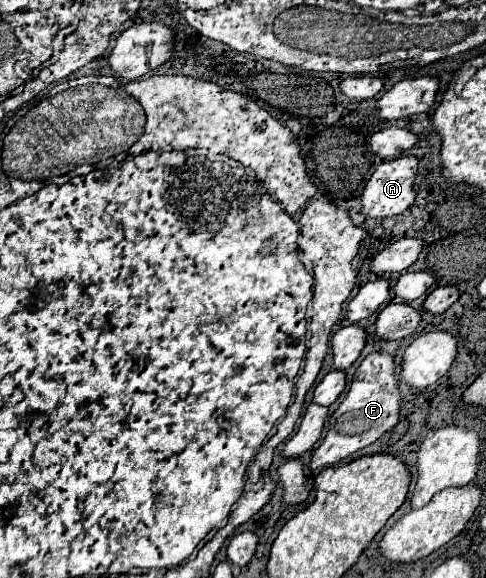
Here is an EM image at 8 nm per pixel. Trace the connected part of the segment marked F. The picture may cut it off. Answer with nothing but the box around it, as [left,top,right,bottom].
[308,353,400,471]

